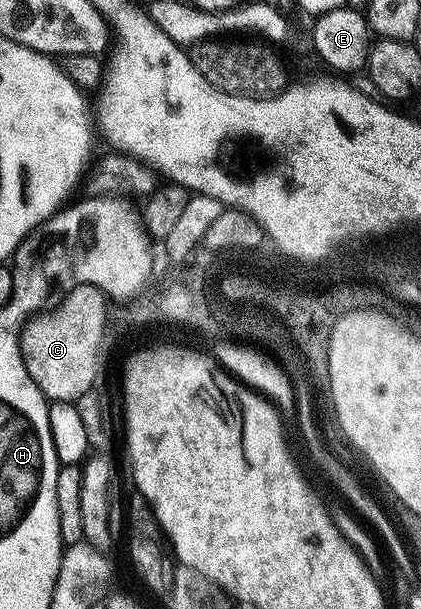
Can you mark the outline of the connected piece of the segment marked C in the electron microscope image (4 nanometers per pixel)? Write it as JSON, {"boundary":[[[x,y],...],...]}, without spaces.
{"boundary":[[[74,286],[53,310],[44,308],[31,315],[20,331],[20,351],[26,368],[44,393],[53,401],[75,403],[86,391],[97,385],[100,350],[105,349],[104,326],[108,324],[108,308],[104,291],[96,286]]]}

